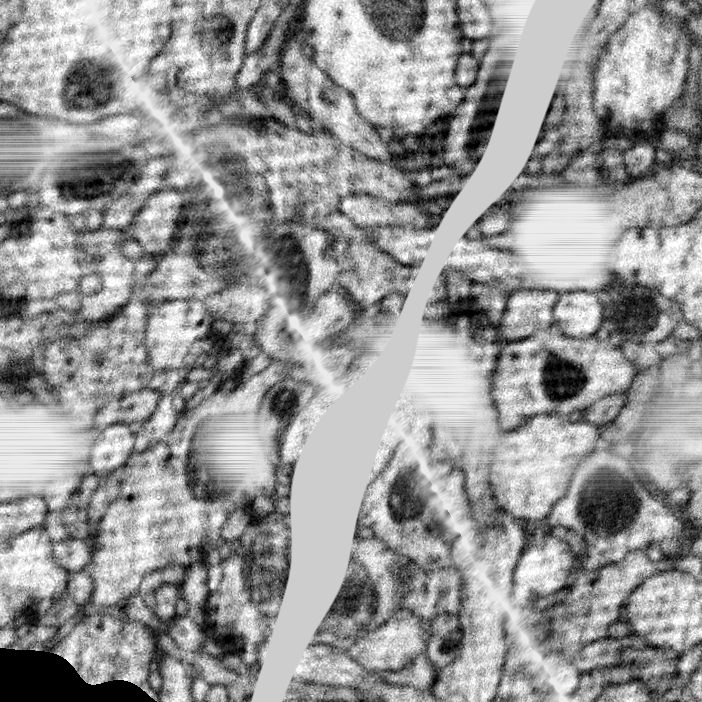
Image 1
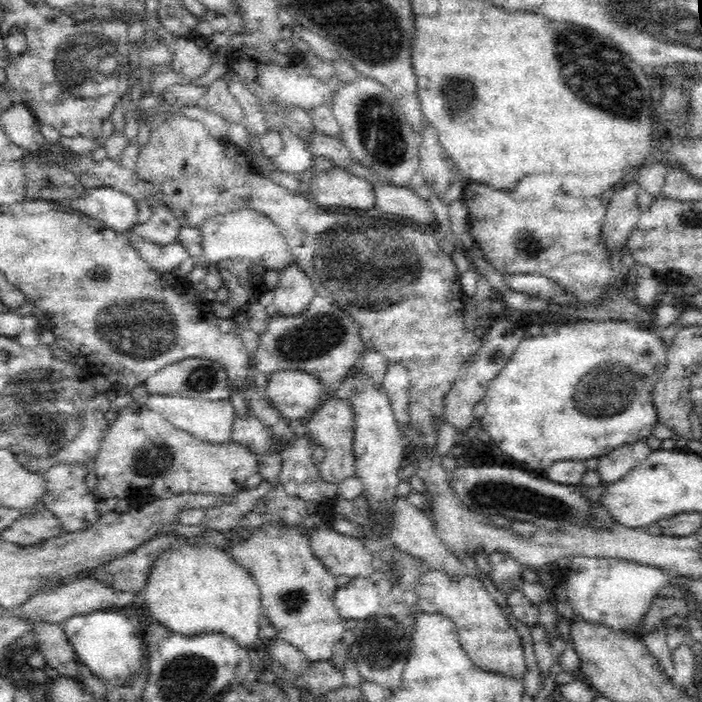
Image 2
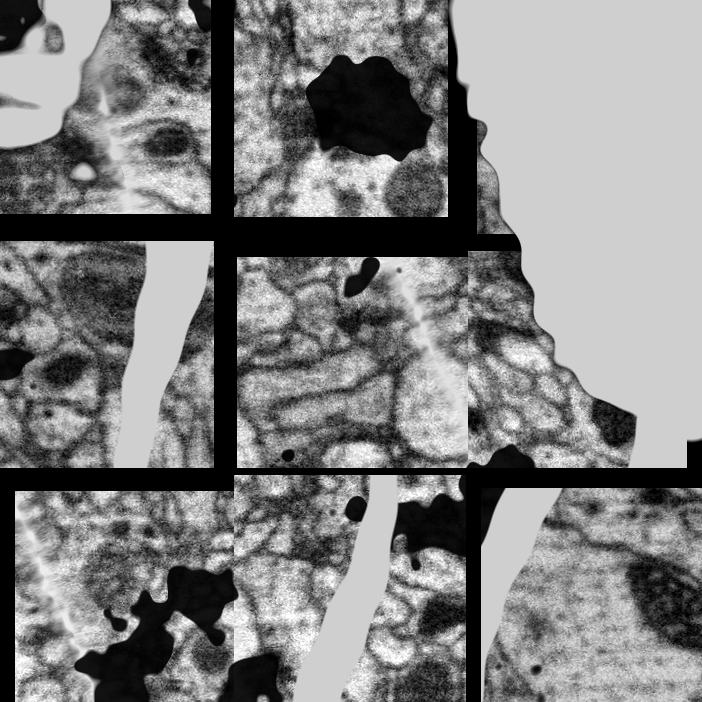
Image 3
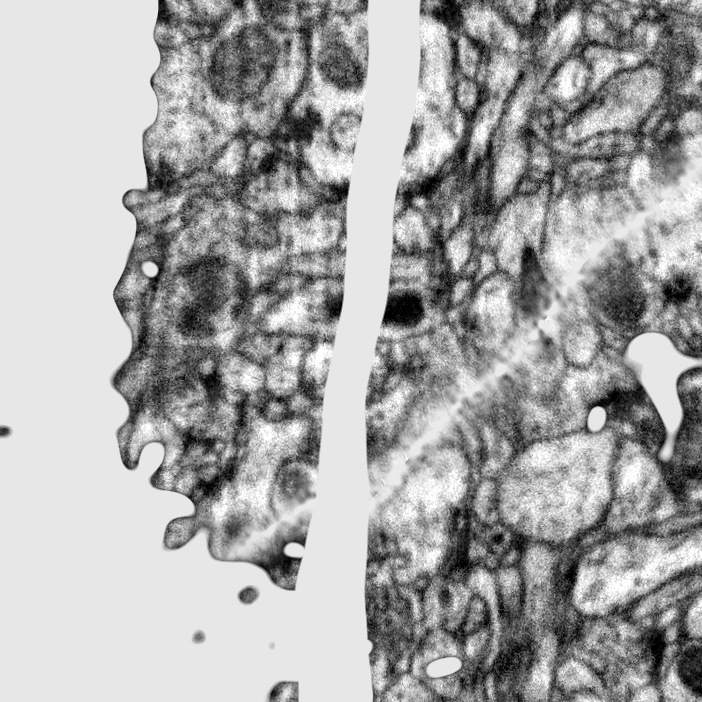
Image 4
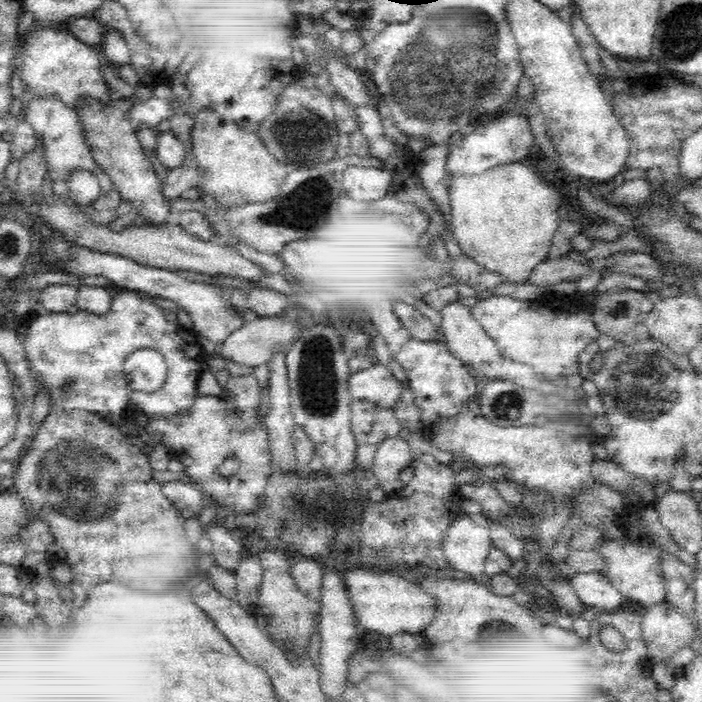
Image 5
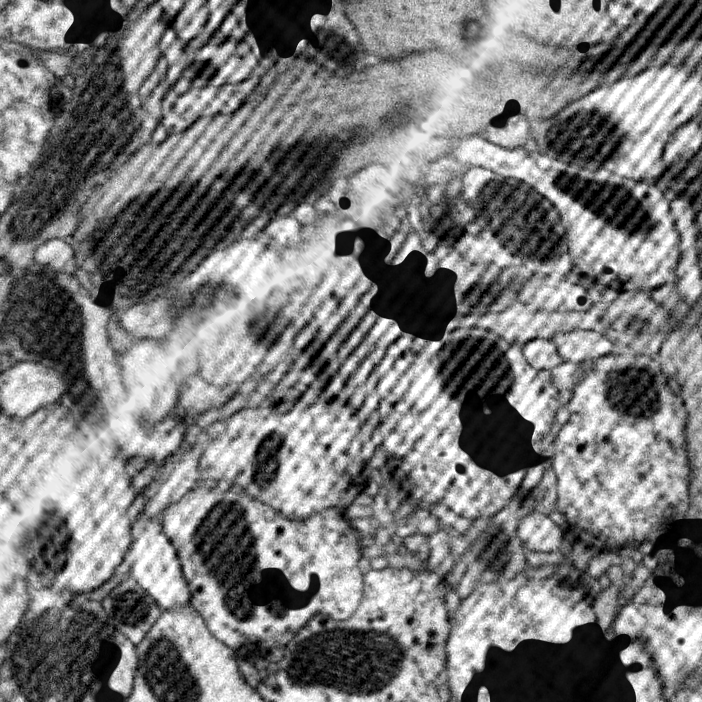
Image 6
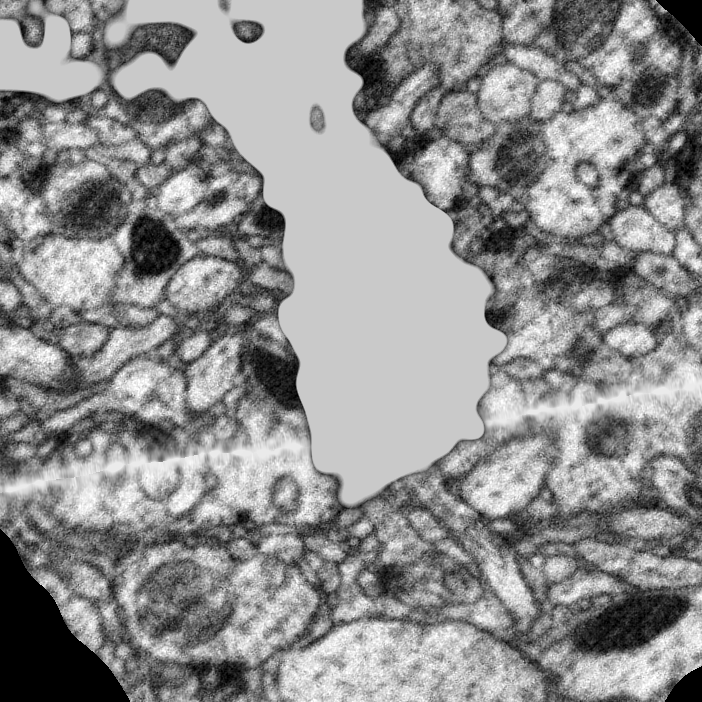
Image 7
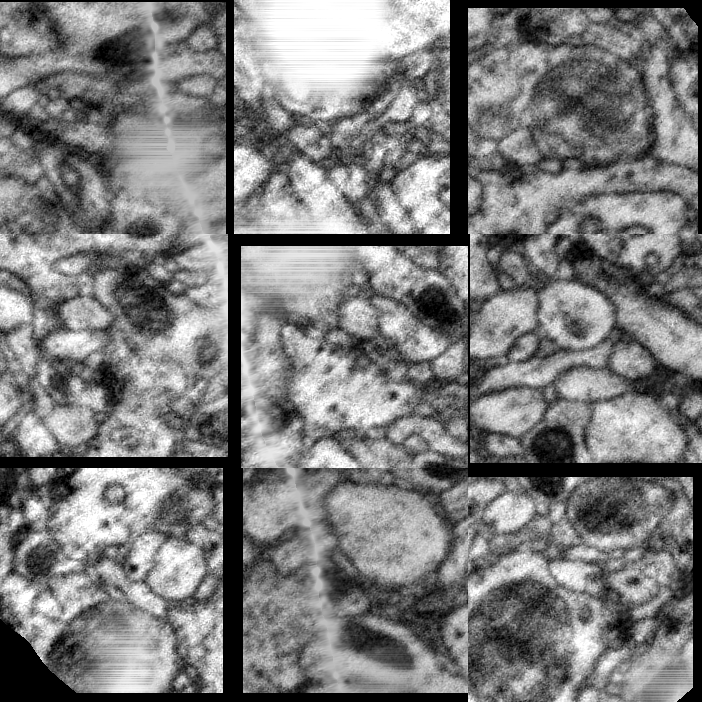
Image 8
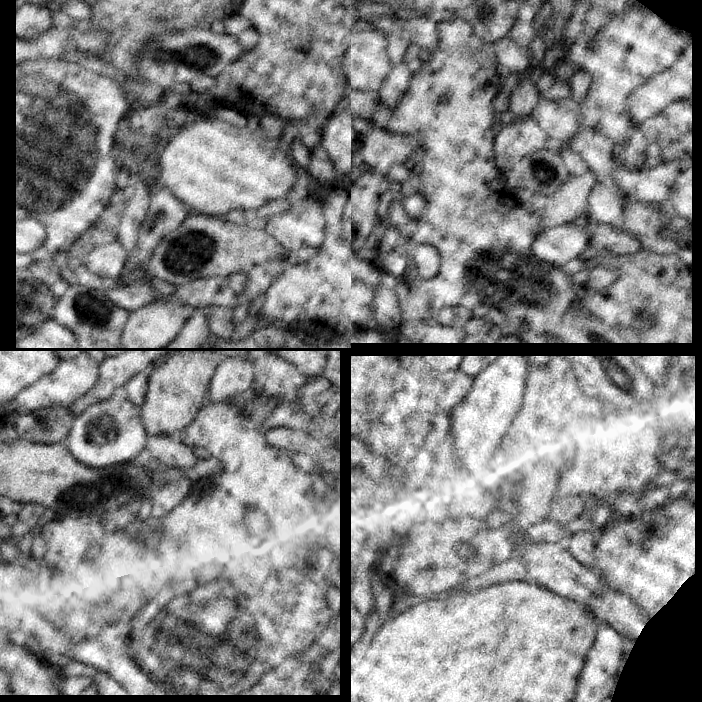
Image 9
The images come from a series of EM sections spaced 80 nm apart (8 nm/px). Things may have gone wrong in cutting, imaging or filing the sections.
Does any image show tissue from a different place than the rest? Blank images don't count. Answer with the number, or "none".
6

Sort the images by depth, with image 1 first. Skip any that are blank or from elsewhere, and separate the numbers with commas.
1, 2, 3, 4, 5, 7, 8, 9

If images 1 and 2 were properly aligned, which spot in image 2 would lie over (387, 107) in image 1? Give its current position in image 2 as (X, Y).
(503, 406)

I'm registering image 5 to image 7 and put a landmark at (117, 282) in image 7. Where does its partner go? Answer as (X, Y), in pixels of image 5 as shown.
(261, 206)

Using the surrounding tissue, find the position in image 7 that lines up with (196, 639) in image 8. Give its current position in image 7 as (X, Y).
(481, 32)

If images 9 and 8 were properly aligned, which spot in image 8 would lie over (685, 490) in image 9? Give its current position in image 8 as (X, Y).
(87, 69)

